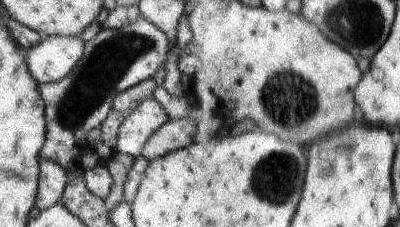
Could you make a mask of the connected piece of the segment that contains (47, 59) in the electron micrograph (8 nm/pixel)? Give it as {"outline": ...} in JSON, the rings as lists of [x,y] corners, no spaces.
{"outline":[[[45,36],[41,43],[33,45],[29,51],[24,52],[24,57],[31,77],[36,80],[36,83],[49,85],[65,79],[83,57],[83,52],[84,41],[80,37]]]}

